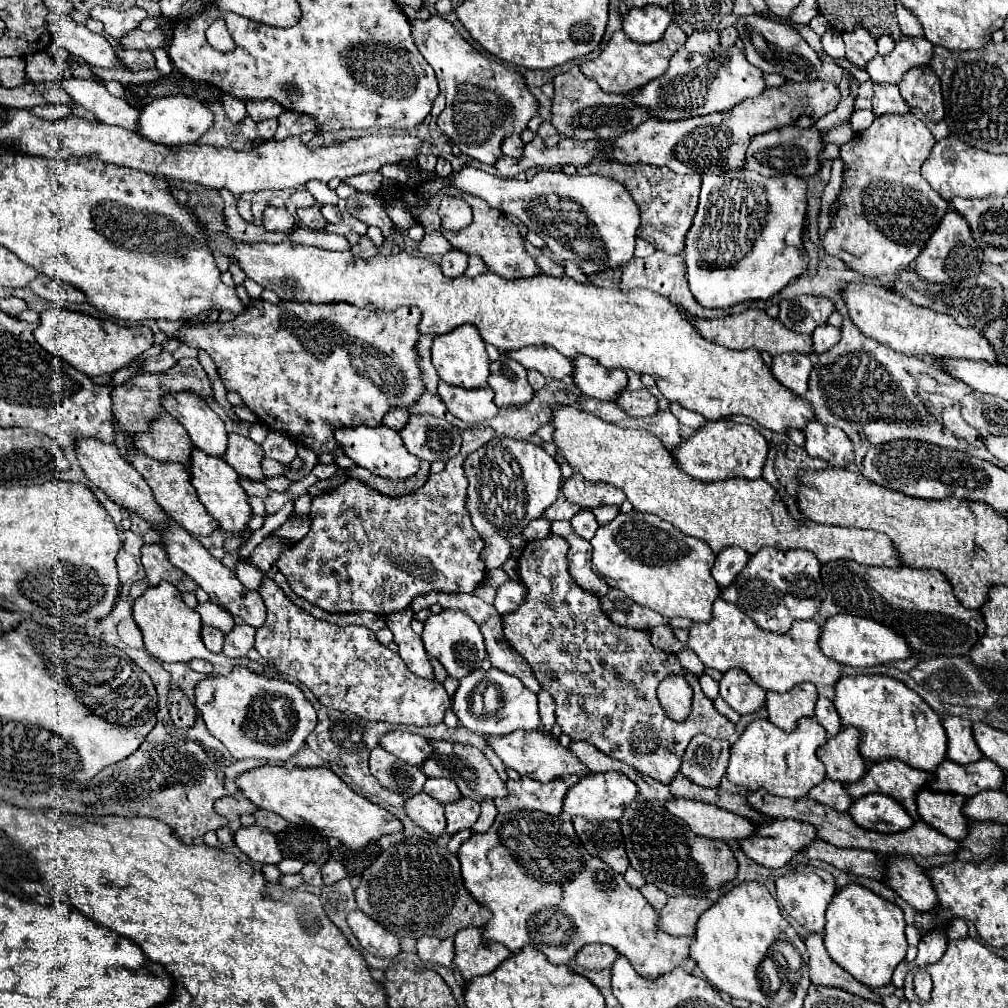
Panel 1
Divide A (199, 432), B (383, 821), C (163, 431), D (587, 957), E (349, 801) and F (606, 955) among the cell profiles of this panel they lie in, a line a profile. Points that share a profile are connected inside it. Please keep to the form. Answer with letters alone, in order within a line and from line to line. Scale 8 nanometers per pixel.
A
B E
C
D F

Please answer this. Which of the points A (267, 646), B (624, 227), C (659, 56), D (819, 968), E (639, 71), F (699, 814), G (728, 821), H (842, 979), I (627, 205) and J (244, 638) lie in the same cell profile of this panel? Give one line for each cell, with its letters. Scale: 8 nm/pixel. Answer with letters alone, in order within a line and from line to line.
A
B I
C E
D H
F G
J

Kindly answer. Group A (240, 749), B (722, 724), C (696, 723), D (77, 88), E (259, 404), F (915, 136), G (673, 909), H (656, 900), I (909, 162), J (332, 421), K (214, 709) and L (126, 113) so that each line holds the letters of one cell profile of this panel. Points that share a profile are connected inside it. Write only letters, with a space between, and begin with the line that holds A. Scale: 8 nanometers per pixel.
A K
B C
D L
E J
F I
G
H

